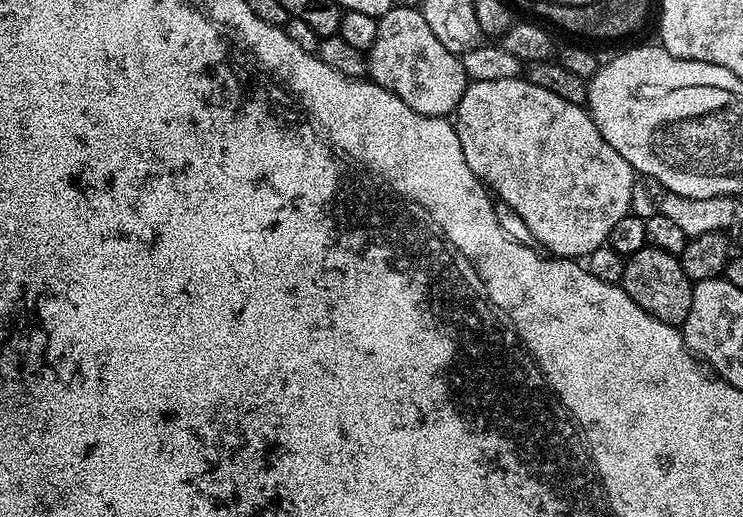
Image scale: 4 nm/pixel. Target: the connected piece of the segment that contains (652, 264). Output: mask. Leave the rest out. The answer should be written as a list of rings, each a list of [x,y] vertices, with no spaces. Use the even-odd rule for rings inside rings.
[[[645,246],[624,262],[624,292],[630,294],[630,298],[634,298],[634,302],[646,310],[646,314],[673,326],[684,325],[690,314],[693,283],[686,270],[682,270],[680,258],[666,250]]]

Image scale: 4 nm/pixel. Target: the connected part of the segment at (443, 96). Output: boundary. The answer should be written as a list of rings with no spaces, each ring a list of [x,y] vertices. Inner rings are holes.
[[[393,6],[376,25],[378,34],[366,53],[372,83],[390,90],[423,116],[451,117],[470,83],[463,59],[438,42],[419,7]]]

